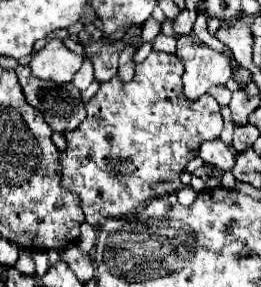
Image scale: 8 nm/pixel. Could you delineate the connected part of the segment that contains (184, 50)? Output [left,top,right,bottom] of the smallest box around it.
[176,35,232,99]

